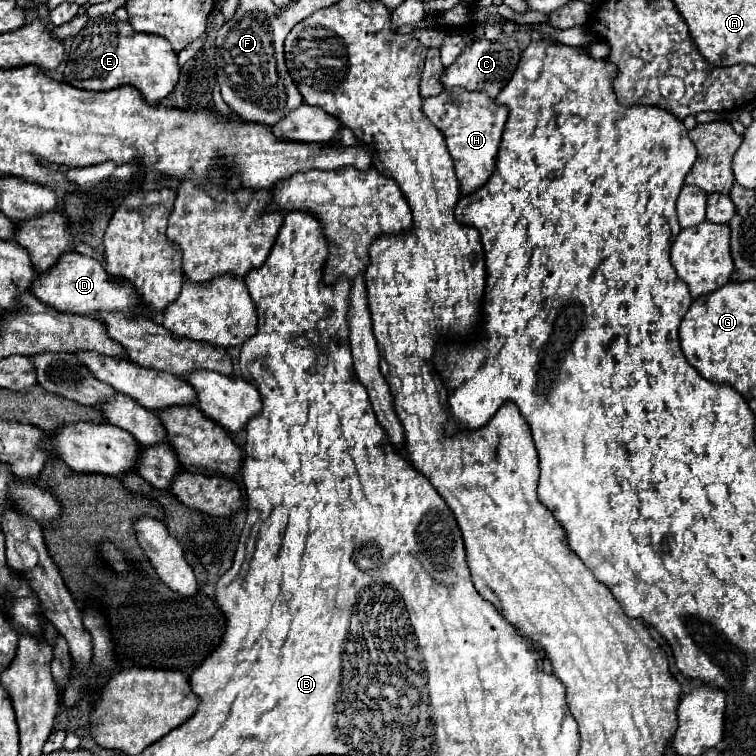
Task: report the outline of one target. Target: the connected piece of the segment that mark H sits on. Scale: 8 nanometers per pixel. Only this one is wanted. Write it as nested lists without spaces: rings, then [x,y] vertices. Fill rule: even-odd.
[[[442,90],[438,96],[424,98],[424,114],[428,120],[444,134],[448,152],[456,164],[456,176],[462,194],[472,194],[482,188],[496,168],[496,156],[502,140],[502,130],[506,126],[508,110],[498,106],[486,92],[468,90]]]

